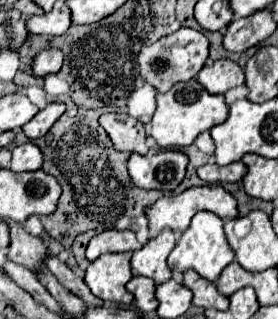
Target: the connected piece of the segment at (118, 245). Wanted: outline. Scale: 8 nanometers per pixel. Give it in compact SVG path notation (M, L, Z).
M107 229L95 235L87 247L87 259L93 261L103 253L123 253L123 251L137 251L141 243L135 239L133 231L117 231Z

